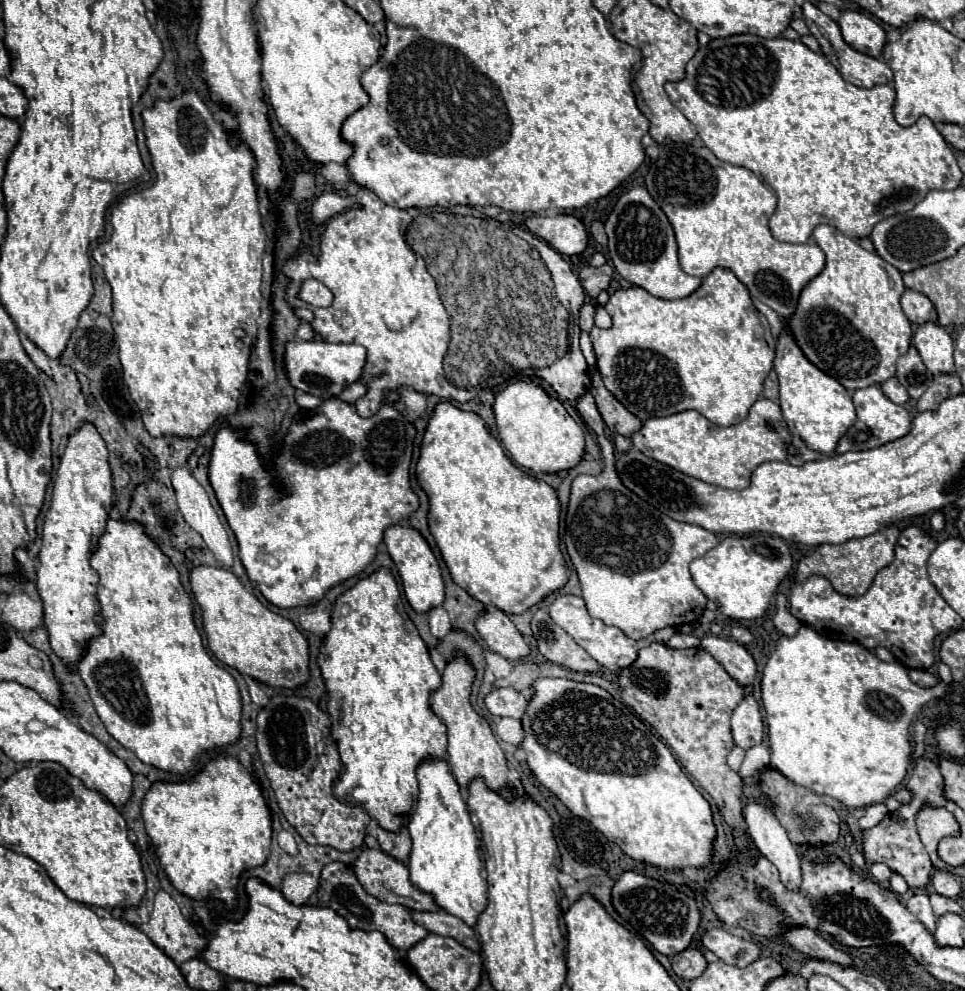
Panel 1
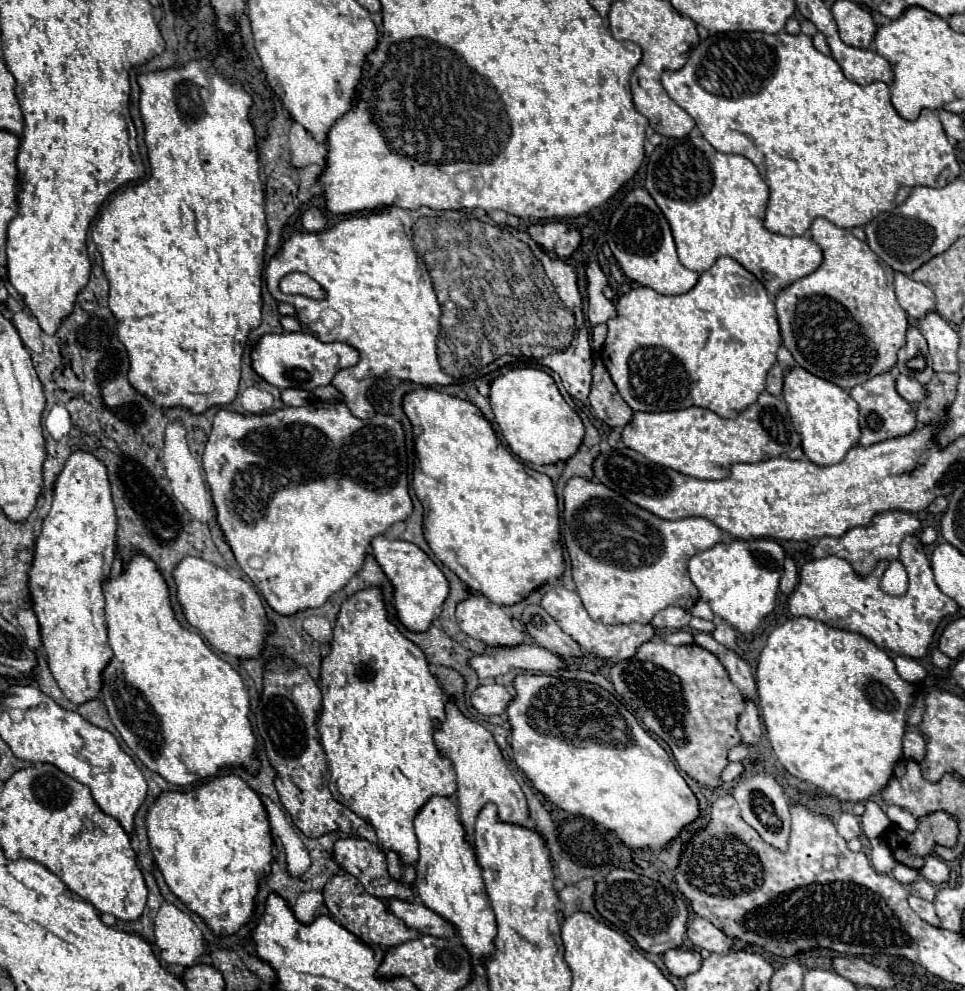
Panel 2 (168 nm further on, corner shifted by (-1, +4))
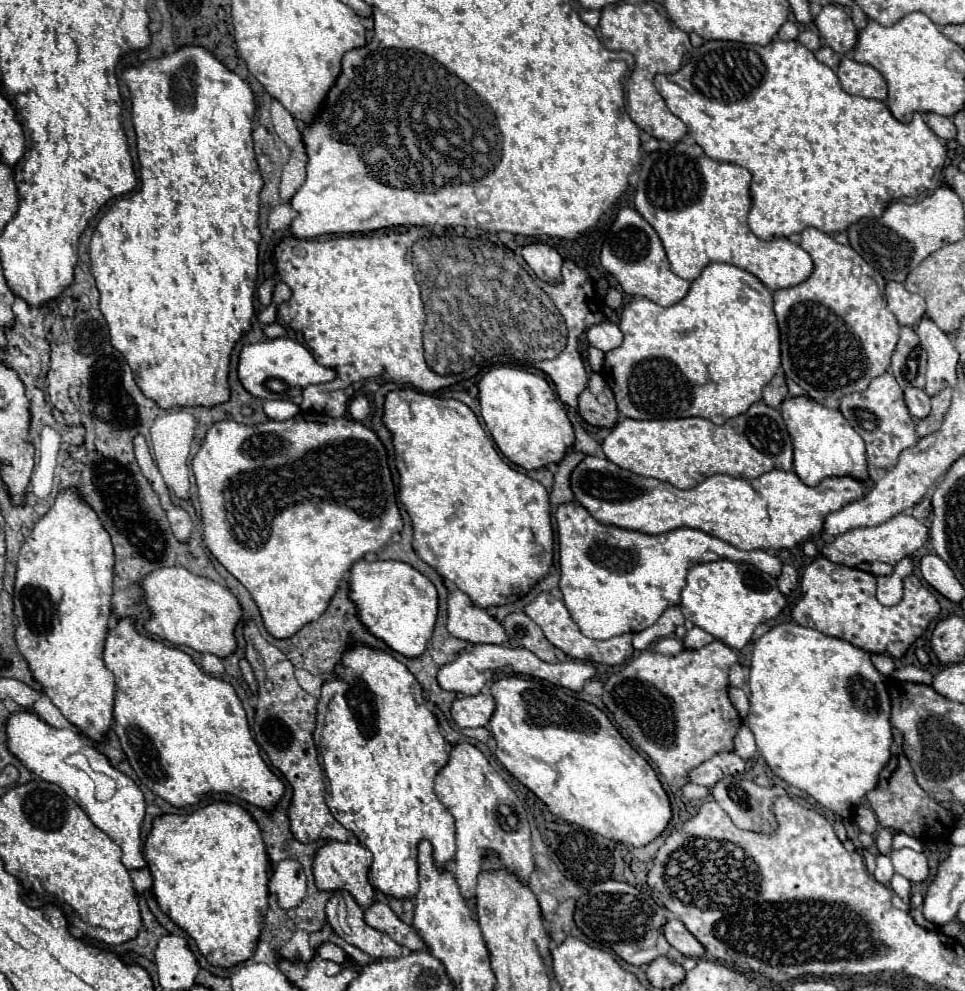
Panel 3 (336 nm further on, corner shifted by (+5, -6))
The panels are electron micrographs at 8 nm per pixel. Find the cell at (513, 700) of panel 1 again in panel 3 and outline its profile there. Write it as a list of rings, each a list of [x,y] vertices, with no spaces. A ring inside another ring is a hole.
[[[465,695],[451,705],[451,717],[459,727],[485,727],[495,711],[493,695]]]

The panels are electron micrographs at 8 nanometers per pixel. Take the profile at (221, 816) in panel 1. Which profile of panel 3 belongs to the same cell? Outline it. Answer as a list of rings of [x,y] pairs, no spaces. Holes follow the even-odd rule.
[[[215,801],[189,815],[159,815],[145,839],[145,861],[153,877],[153,891],[159,893],[159,907],[183,931],[187,931],[211,965],[233,967],[247,961],[253,951],[267,911],[267,851],[255,819],[237,803]]]

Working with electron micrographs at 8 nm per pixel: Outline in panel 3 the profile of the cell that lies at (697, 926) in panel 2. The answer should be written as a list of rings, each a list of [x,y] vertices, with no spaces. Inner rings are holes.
[[[669,919],[665,925],[665,937],[685,957],[705,957],[705,947],[697,943],[697,939],[687,931],[687,927],[681,921]]]

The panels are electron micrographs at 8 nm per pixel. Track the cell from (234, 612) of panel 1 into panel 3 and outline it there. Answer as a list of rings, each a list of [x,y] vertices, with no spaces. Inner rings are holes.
[[[163,567],[143,579],[147,605],[153,619],[145,629],[175,645],[187,645],[199,653],[229,657],[237,649],[235,627],[243,619],[239,599],[217,581],[189,573],[185,567]]]

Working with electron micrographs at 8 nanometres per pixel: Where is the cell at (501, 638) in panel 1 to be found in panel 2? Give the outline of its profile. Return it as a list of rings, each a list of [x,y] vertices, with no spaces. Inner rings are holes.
[[[469,593],[469,597],[457,605],[455,615],[461,631],[485,645],[523,643],[523,633],[513,627],[507,609],[491,603],[483,593]]]

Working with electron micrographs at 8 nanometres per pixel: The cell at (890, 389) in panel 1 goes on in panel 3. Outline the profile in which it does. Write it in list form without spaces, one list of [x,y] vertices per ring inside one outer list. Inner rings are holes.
[[[907,387],[903,393],[905,393],[905,405],[907,405],[909,413],[917,419],[927,417],[927,413],[931,411],[929,395],[923,389],[917,389],[917,387]]]

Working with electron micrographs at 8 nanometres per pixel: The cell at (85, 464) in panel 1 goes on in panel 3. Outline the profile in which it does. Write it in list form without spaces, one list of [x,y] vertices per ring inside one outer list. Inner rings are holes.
[[[77,487],[59,491],[53,507],[37,521],[17,557],[15,577],[15,617],[17,647],[29,663],[33,677],[43,685],[43,693],[61,709],[65,719],[81,729],[89,739],[101,741],[113,721],[113,673],[103,663],[107,619],[114,609],[113,543],[97,513],[85,503]]]

